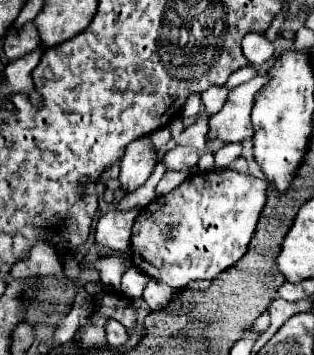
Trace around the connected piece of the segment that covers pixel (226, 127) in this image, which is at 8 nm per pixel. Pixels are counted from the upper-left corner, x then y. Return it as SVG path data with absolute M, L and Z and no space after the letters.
M254 77L248 83L234 87L224 107L208 119L208 139L222 139L224 143L238 143L250 139L254 133L250 113L254 95L266 85L266 77Z

